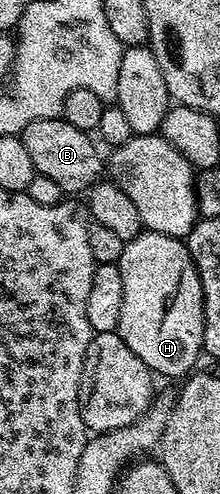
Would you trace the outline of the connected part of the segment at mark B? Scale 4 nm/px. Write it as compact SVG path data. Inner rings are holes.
M61 116L49 120L33 120L22 132L22 140L25 149L33 160L33 168L36 174L49 176L68 195L75 196L75 193L86 191L94 185L99 172L103 170L102 157L99 158L97 148L91 140L92 135L81 128L73 128Z

